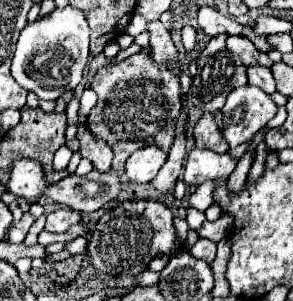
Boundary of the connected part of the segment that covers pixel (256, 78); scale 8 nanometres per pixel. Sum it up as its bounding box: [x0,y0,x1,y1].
[248,67,276,95]

